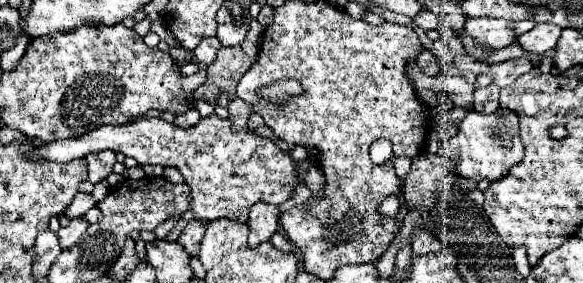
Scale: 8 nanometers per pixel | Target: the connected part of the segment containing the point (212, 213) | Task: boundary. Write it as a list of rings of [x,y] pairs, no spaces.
[[[217,114],[205,116],[201,118],[195,126],[191,128],[181,128],[175,124],[165,122],[163,118],[145,118],[145,120],[137,120],[133,124],[127,126],[101,126],[91,130],[91,134],[79,136],[79,138],[69,138],[63,142],[49,142],[43,144],[41,148],[37,148],[37,156],[29,156],[29,158],[47,158],[47,160],[55,160],[55,162],[69,162],[75,158],[83,158],[89,152],[101,152],[101,150],[113,150],[125,156],[135,158],[139,164],[163,164],[163,166],[175,166],[181,170],[185,184],[191,190],[191,210],[193,210],[193,218],[207,224],[219,218],[227,218],[233,222],[247,222],[249,218],[249,208],[255,202],[267,202],[273,206],[279,206],[283,202],[287,202],[289,198],[293,198],[295,188],[303,182],[301,174],[299,174],[299,162],[287,152],[275,146],[275,142],[271,138],[259,136],[247,128],[237,130],[233,128],[233,122],[229,118],[219,118]]]

